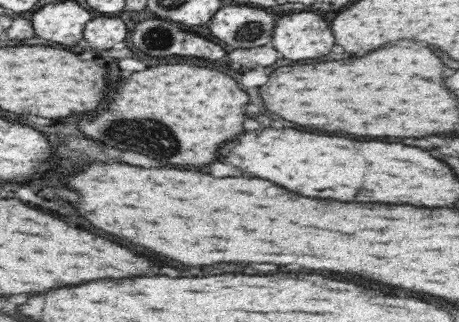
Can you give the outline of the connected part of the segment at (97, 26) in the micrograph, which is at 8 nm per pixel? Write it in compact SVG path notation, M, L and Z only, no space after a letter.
M114 16L93 17L85 24L85 39L91 48L109 50L127 38L127 28L121 18Z

